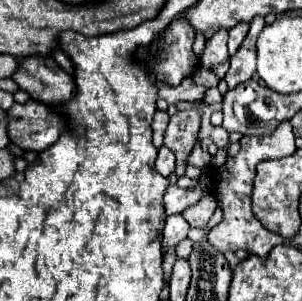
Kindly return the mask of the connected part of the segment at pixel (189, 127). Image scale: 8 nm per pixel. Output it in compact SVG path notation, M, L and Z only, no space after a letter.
M185 110L171 116L171 122L165 132L165 146L171 148L177 156L177 168L175 168L177 176L185 174L185 160L197 140L199 122L201 122L201 114L197 110Z

